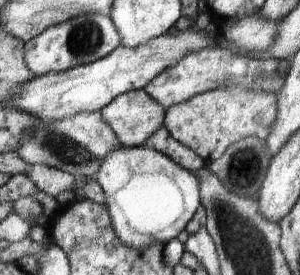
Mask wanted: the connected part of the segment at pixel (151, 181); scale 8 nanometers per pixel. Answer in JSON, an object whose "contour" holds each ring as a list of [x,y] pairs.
{"contour":[[[144,145],[114,150],[102,162],[96,180],[106,196],[106,210],[114,214],[118,238],[132,250],[165,246],[187,228],[201,208],[200,179],[193,171]]]}

